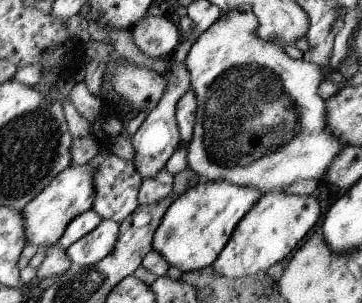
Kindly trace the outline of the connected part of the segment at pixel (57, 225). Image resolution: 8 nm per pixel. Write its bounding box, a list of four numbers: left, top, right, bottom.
[20,162,95,249]

